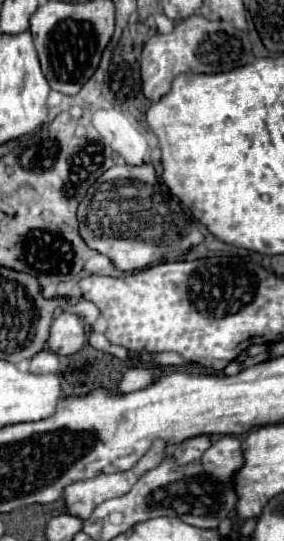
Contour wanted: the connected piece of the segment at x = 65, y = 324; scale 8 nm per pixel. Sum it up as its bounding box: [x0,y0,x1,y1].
[47,312,87,356]

